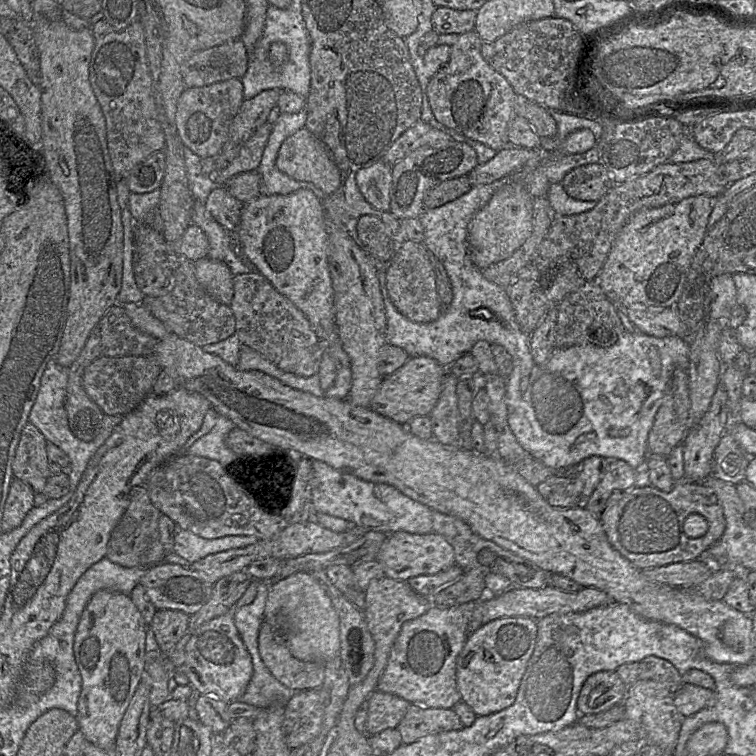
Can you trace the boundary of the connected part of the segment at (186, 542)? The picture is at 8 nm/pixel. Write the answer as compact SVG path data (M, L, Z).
M179 525L174 527L174 548L167 552L163 563L190 567L202 558L231 549L243 548L258 541L254 536L229 535L220 538L202 538Z

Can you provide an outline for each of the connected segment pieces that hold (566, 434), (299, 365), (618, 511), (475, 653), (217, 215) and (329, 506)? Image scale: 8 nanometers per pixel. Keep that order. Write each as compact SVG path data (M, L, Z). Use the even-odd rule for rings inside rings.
M491 183L473 186L459 198L440 207L427 209L421 214L419 219L424 228L423 243L445 267L452 284L453 299L435 321L413 322L402 315L392 303L386 288L386 272L378 272L387 318L386 341L405 350L409 357L428 356L445 368L450 367L462 355L470 353L473 345L480 340L502 345L513 361L513 370L506 379L508 423L519 444L534 459L552 469L561 470L590 456L601 456L606 459L623 460L634 469L641 469L645 466L648 456L649 432L662 403L666 385L675 369L682 368L688 371L689 340L678 336L657 338L640 331L626 330L618 335L616 342L611 346L602 347L590 342L567 348L559 347L553 351L546 364L536 364L531 354L530 335L521 330L507 289L487 280L469 255L469 224L474 215L498 191L498 187L502 186L504 185ZM479 308L491 311L493 318L480 316Z
M258 271L238 274L233 278L234 295L230 308L236 322L235 334L241 344L260 353L264 358L285 372L309 377L317 374L322 358L322 345L305 314L288 298L279 293Z
M689 480L676 481L676 484L668 492L647 485L634 486L621 494L614 494L609 499L608 506L602 513L600 521L611 545L641 570L696 560L703 551L721 538L725 529L723 508L716 494L701 482ZM691 514L699 514L707 520L707 532L701 537L690 538L684 532L684 522Z
M505 617L482 624L469 634L457 659L457 687L461 700L476 716L499 712L514 703L536 646L537 633L537 620L528 617Z
M226 186L216 187L211 191L205 208L211 216L228 232L236 232L244 204L234 198Z
M312 460L312 468L314 514L328 514L363 527L365 530L380 531L385 534L404 531L424 535L433 532L433 510L404 495L397 488L385 483L362 480L318 460Z

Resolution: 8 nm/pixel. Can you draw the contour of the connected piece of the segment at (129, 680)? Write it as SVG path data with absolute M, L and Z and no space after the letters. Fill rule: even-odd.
M110 590L96 592L81 615L73 644L82 679L76 720L78 730L100 749L115 748L120 723L142 679L147 629L130 596Z

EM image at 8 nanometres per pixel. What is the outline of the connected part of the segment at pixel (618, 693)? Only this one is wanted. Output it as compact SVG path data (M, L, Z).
M599 671L590 675L582 685L577 710L580 715L597 714L620 704L627 686L616 671Z

